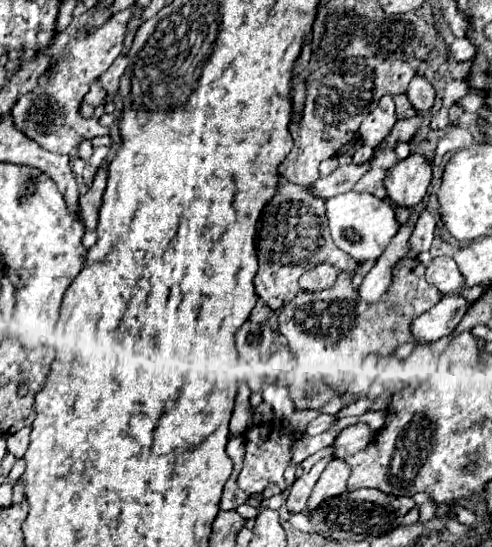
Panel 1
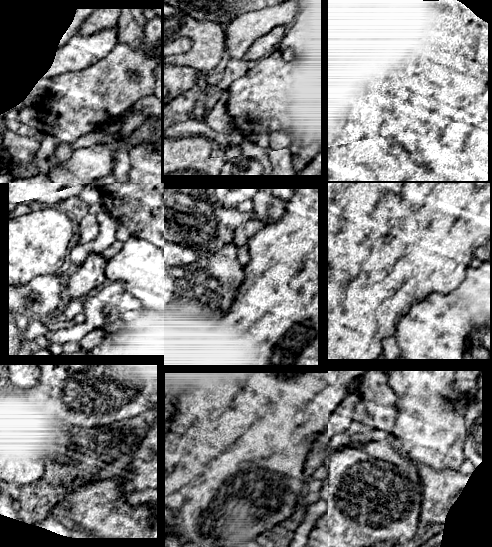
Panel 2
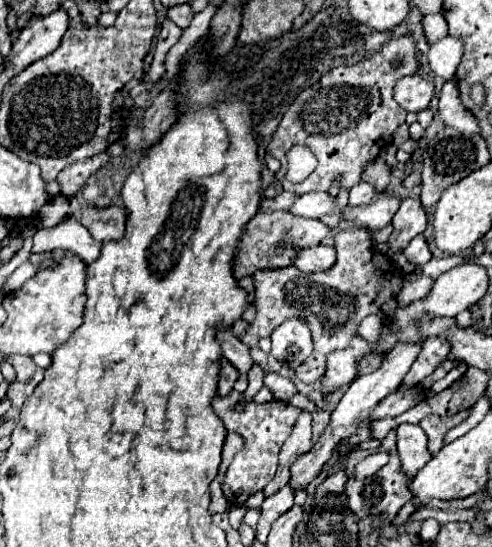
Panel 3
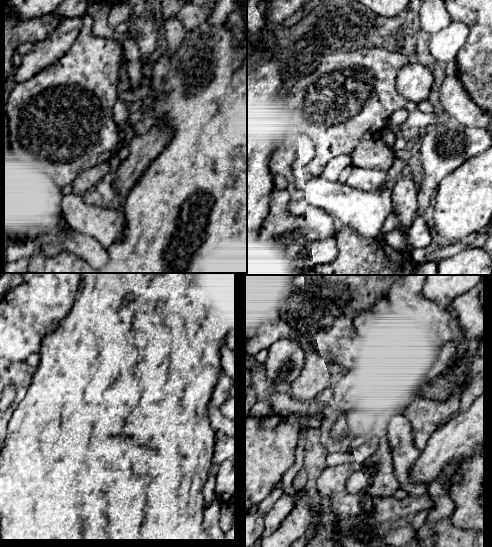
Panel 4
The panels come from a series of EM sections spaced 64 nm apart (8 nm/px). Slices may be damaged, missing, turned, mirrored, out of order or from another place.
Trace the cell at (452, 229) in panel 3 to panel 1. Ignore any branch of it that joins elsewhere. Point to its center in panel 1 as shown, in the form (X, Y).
(481, 184)

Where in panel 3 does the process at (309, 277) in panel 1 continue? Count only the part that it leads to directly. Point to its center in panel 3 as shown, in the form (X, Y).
(320, 259)

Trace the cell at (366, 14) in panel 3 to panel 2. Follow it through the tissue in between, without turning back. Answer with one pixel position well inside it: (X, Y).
(18, 463)

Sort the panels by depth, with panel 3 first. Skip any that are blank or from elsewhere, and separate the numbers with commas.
3, 4, 2, 1

